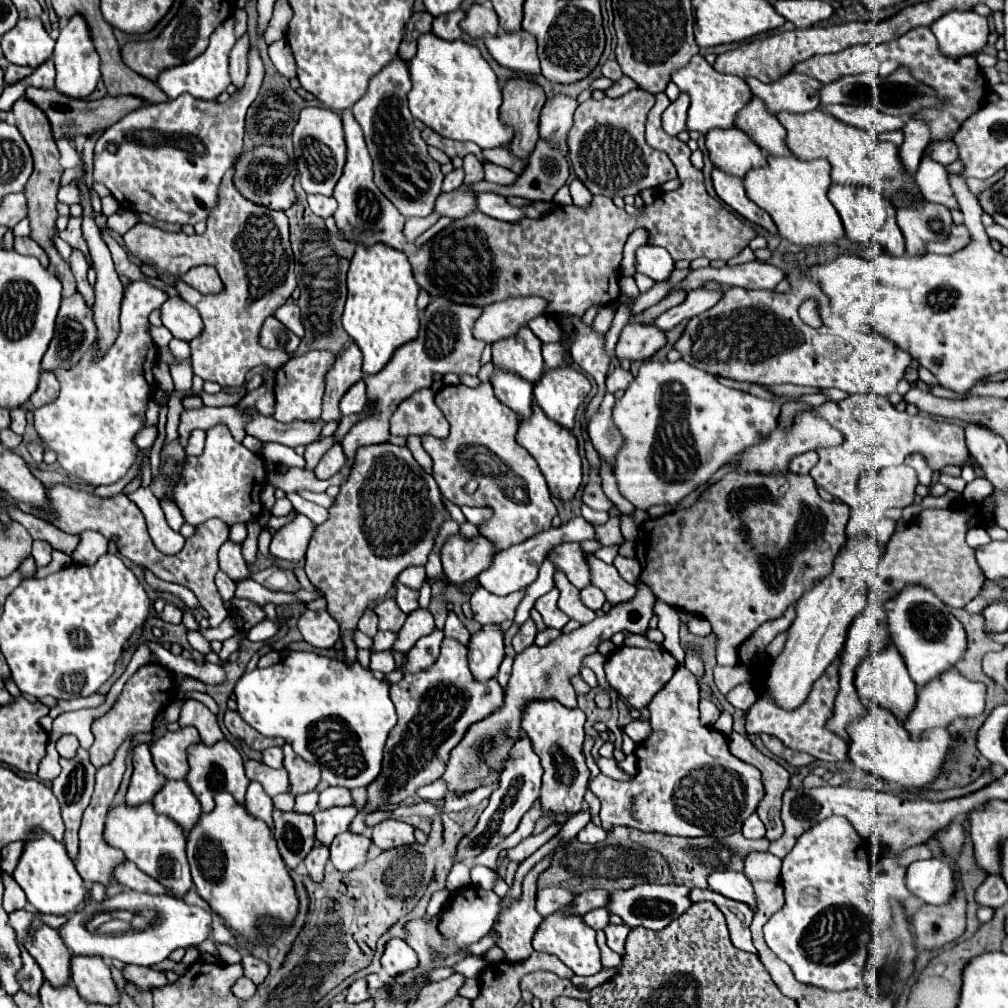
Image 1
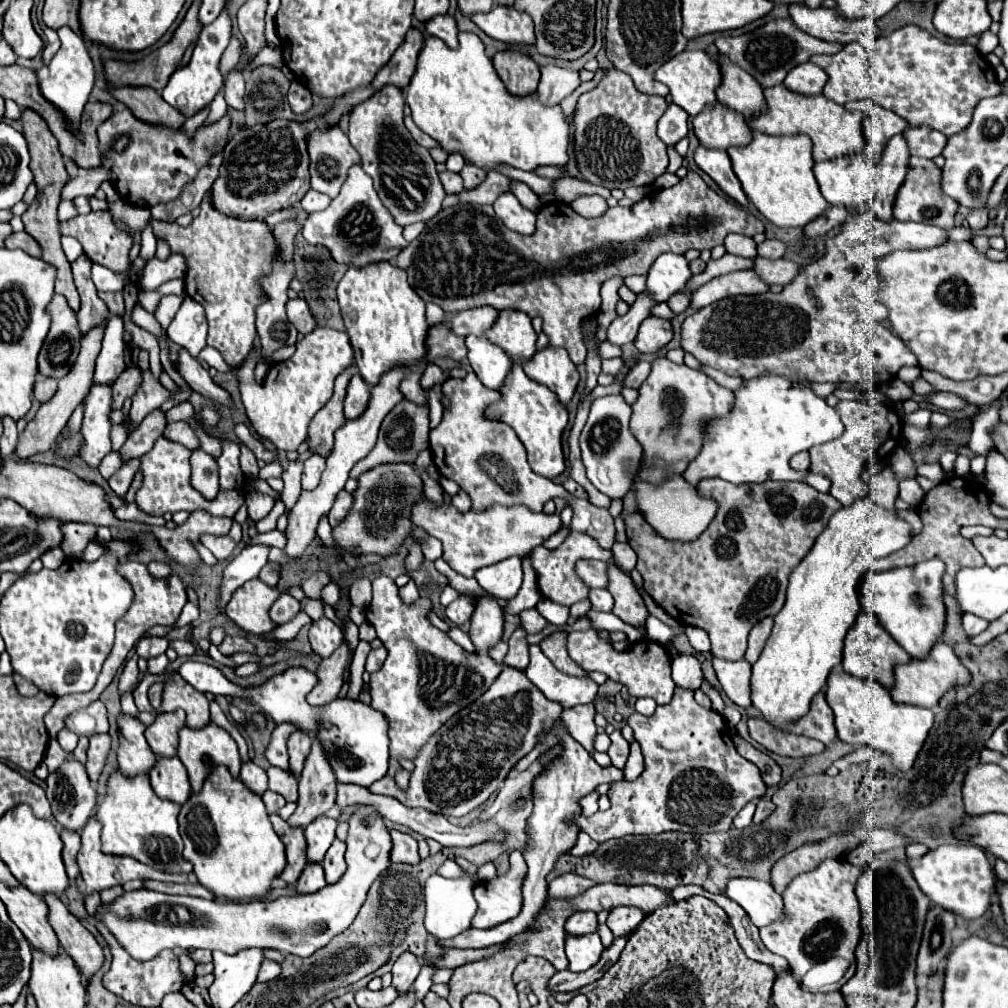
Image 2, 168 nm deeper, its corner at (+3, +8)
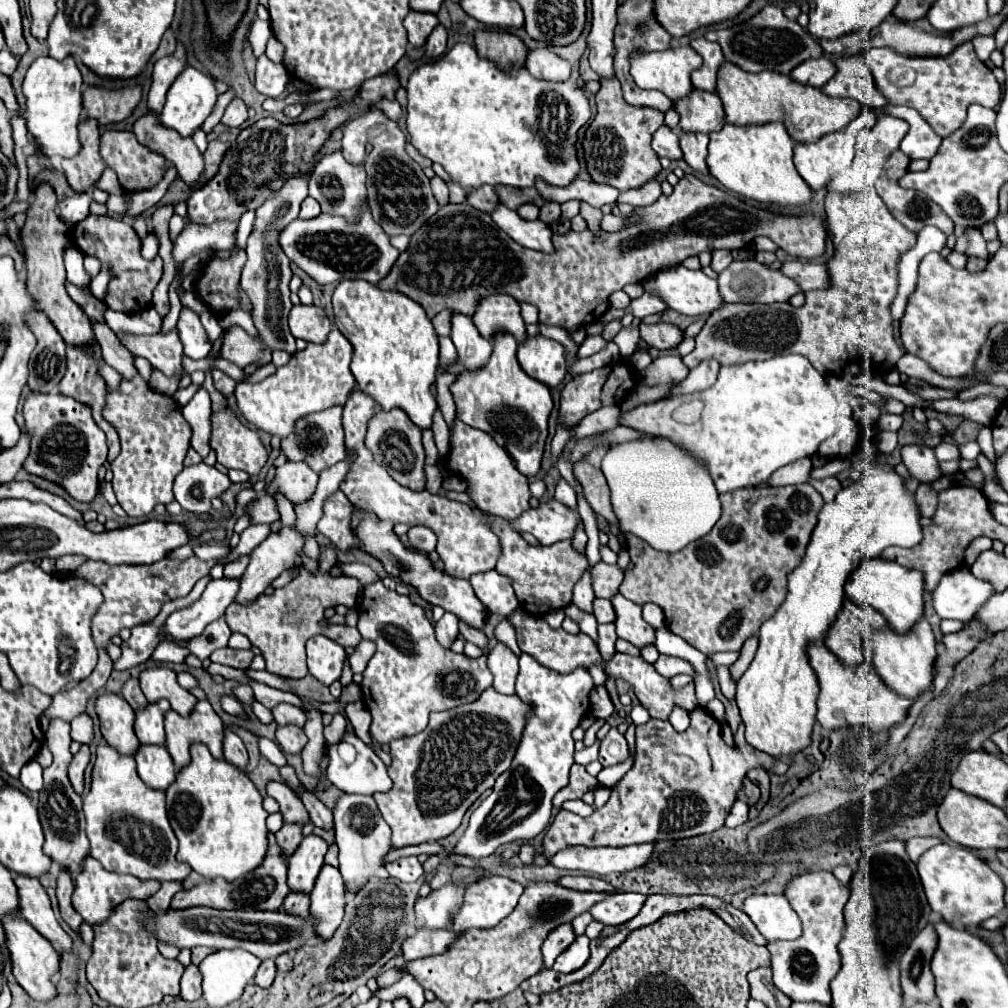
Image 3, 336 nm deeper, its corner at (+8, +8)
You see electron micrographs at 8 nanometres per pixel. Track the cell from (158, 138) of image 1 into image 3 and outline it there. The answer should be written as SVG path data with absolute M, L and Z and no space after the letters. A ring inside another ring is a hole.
M105 130L101 134L101 148L99 154L107 168L115 170L119 184L125 192L143 192L157 186L165 176L165 156L153 152L145 144L141 144L133 132L129 130Z

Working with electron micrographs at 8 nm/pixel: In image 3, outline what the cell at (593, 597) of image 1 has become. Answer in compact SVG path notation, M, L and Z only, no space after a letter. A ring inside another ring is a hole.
M595 598L593 600L593 614L597 622L615 622L615 612L609 600L605 598Z

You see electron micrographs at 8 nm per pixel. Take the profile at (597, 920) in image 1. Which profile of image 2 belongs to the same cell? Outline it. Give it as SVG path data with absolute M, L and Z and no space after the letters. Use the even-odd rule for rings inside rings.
M576 912L566 920L564 932L566 936L582 936L596 932L598 922L596 922L596 912Z

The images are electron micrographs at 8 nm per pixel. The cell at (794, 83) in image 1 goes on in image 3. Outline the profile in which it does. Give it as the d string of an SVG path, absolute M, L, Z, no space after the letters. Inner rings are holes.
M811 58L807 62L801 62L795 70L791 70L791 78L799 84L807 84L813 88L821 88L829 78L833 78L835 74L835 66L831 60L827 58Z

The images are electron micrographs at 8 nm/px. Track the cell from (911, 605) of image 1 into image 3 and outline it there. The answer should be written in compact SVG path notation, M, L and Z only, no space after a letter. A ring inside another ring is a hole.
M867 558L849 578L845 586L845 596L851 602L865 604L881 612L887 620L887 624L901 636L909 634L913 626L925 616L925 576L919 570L903 568L895 562L883 562L881 558Z

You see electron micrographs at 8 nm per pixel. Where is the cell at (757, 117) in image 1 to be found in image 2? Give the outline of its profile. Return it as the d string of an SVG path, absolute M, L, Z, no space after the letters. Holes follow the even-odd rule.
M718 54L718 64L722 70L722 82L716 90L716 98L720 104L742 112L746 118L756 116L760 110L766 110L764 94L758 82L750 74L746 74L742 68L734 66L724 54Z

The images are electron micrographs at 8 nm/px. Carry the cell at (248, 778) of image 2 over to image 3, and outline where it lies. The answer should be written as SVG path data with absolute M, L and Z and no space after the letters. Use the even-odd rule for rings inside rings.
M225 730L223 746L225 746L225 760L231 762L233 766L237 766L239 770L245 770L249 754L247 754L247 748L245 748L243 740L237 734L233 734L231 730Z

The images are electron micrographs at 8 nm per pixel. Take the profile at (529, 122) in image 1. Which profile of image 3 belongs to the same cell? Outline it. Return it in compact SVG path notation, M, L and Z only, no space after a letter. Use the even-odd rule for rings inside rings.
M499 30L477 32L475 42L477 54L481 58L489 58L503 72L511 72L515 66L525 66L527 62L527 46L513 34Z

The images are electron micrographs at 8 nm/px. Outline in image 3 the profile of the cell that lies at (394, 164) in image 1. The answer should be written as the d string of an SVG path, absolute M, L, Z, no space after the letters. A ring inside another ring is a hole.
M371 108L367 114L353 118L343 128L343 156L345 160L357 164L363 162L367 172L367 202L373 212L373 218L381 224L381 228L389 236L417 232L439 208L429 178L423 174L423 168L407 154L405 150L407 138L397 126L397 122L389 120L387 114L379 108ZM373 126L381 126L377 134L369 134Z

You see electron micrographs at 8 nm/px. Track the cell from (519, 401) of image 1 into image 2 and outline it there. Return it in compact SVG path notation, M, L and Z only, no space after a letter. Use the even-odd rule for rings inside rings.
M466 336L466 348L468 348L468 362L476 376L482 380L484 386L490 390L500 390L504 384L504 378L508 376L512 362L508 354L500 348L488 342L484 336Z

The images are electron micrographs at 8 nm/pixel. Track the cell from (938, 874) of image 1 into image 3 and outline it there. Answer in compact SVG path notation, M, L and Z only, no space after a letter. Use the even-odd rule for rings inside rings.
M937 844L929 848L917 862L917 872L929 906L943 916L945 922L959 922L963 926L979 924L991 916L997 916L1003 908L1003 882L1001 878L969 848L953 844Z

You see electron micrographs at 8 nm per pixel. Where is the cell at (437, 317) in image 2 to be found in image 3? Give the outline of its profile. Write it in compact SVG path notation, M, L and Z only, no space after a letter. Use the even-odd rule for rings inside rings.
M439 336L439 348L441 348L441 362L445 366L457 362L457 352L455 352L455 346L449 336Z

